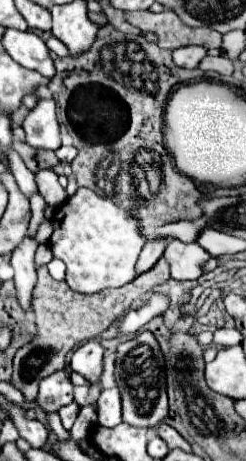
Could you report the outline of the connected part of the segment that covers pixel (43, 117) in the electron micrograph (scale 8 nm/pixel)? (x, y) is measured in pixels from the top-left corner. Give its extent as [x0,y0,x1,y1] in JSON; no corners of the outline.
[22,101,60,149]

